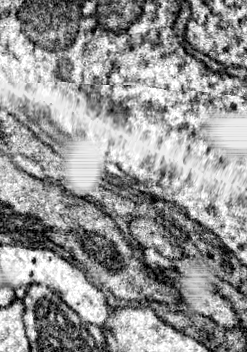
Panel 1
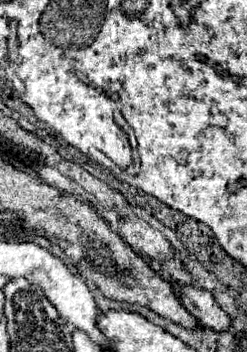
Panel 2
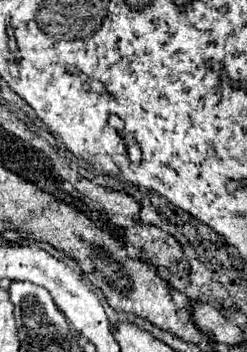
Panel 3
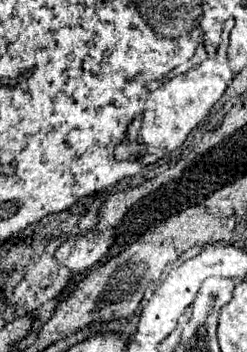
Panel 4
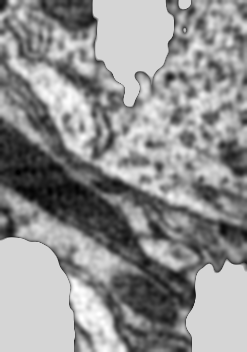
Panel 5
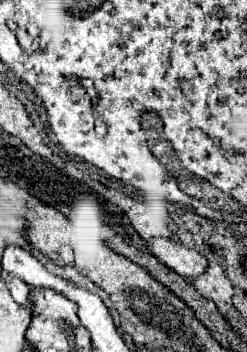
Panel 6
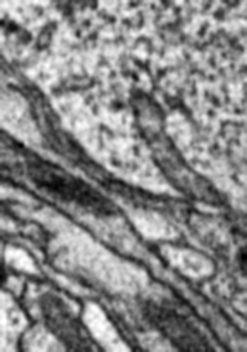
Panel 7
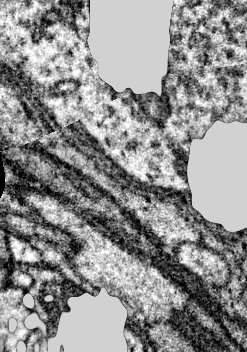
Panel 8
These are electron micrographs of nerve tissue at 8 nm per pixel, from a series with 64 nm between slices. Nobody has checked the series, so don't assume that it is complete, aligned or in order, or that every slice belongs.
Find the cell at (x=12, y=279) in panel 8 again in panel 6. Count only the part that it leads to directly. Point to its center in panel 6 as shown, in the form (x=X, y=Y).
(x=21, y=293)

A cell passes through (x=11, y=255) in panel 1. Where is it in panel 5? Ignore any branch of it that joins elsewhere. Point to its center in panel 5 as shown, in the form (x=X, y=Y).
(x=85, y=306)

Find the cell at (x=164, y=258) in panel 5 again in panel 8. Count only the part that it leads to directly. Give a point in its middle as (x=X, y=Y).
(x=210, y=269)

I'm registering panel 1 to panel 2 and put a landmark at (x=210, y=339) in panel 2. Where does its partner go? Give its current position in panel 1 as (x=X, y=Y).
(x=232, y=344)

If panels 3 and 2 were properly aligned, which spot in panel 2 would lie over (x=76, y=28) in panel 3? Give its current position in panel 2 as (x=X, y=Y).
(x=77, y=33)

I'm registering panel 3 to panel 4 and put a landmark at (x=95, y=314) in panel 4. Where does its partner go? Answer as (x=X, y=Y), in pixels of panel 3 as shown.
(x=146, y=317)

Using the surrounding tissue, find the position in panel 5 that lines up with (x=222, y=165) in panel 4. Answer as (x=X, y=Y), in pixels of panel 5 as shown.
(x=27, y=168)

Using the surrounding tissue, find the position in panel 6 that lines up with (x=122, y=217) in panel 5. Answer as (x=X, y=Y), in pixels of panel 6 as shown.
(x=125, y=215)

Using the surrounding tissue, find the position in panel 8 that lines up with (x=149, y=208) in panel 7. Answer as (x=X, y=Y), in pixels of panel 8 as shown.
(x=158, y=205)

